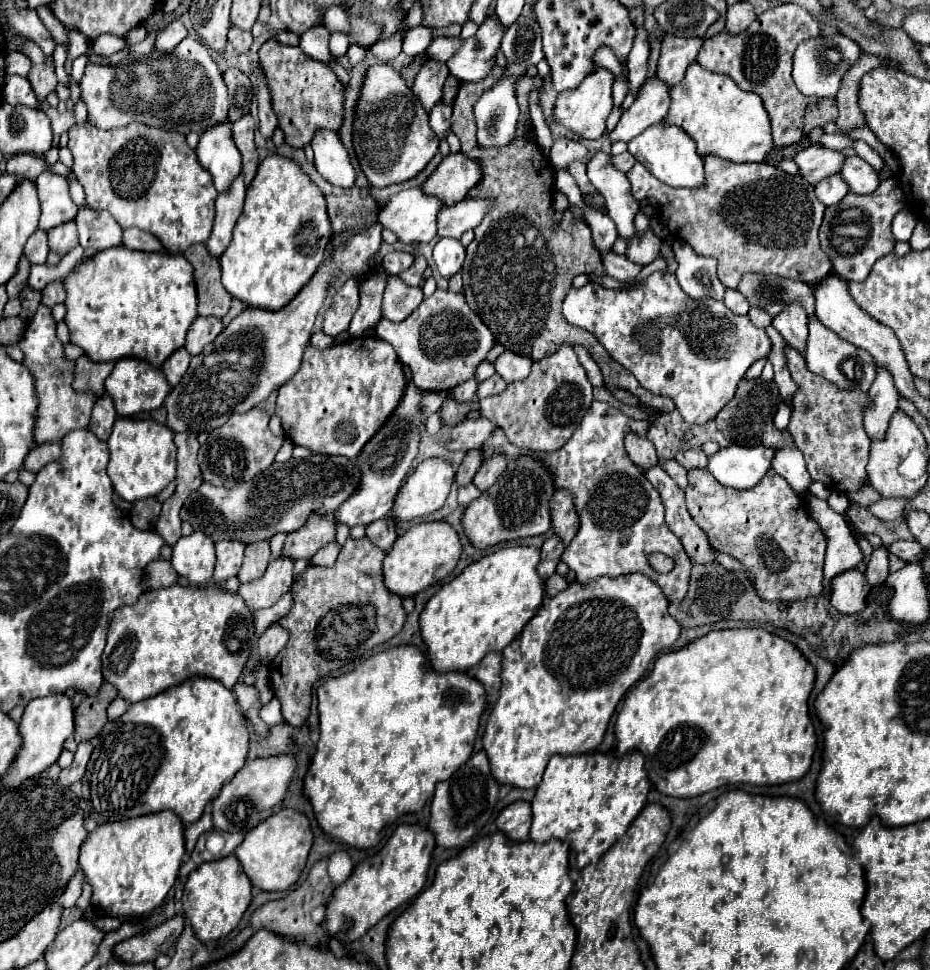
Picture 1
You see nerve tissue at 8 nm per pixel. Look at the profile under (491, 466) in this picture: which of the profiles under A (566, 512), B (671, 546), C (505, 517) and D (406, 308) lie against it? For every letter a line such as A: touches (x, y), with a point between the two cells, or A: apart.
A: apart
B: touches (498, 454)
C: touches (498, 477)
D: apart

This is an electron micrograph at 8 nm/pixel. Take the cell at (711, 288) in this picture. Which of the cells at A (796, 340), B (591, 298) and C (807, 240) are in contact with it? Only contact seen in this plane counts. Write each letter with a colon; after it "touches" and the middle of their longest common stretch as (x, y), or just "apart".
A: apart
B: touches (691, 296)
C: touches (706, 256)

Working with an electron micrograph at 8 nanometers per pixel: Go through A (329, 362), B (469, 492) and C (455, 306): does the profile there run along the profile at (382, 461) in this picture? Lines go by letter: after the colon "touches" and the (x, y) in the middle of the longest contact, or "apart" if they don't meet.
A: touches (387, 422)
B: apart
C: touches (417, 386)

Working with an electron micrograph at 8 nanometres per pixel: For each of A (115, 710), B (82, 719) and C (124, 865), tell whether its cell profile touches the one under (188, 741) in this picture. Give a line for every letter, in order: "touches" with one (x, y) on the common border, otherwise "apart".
A: touches (120, 716)
B: touches (100, 731)
C: touches (146, 815)

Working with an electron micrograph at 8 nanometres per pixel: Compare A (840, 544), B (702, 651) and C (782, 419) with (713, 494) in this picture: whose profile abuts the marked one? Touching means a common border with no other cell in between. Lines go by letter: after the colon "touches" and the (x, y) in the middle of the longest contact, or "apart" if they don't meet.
A: touches (826, 542)
B: apart
C: apart

